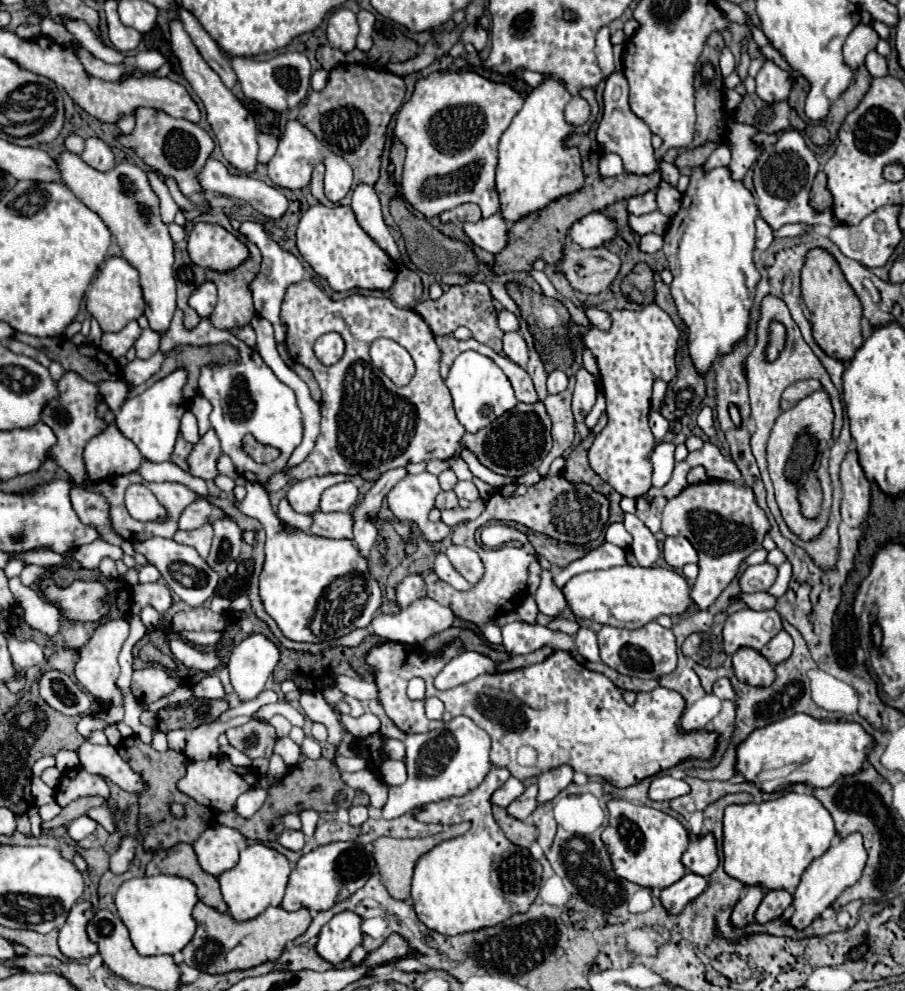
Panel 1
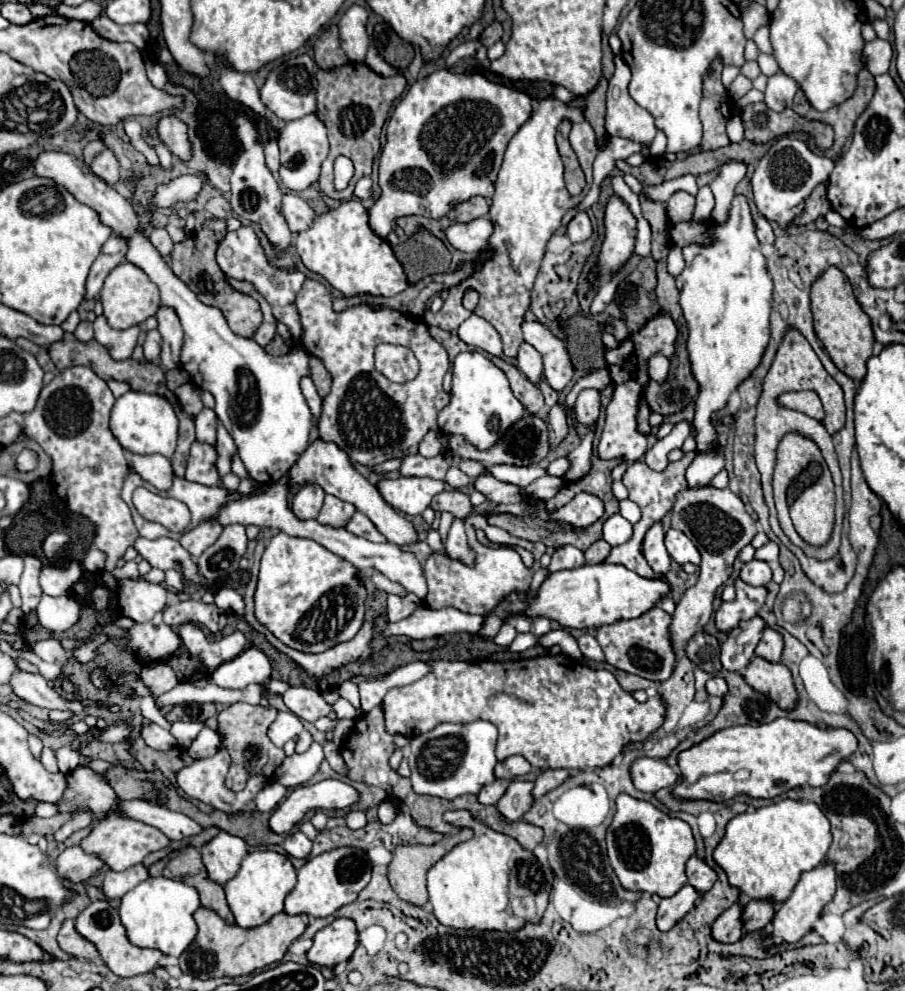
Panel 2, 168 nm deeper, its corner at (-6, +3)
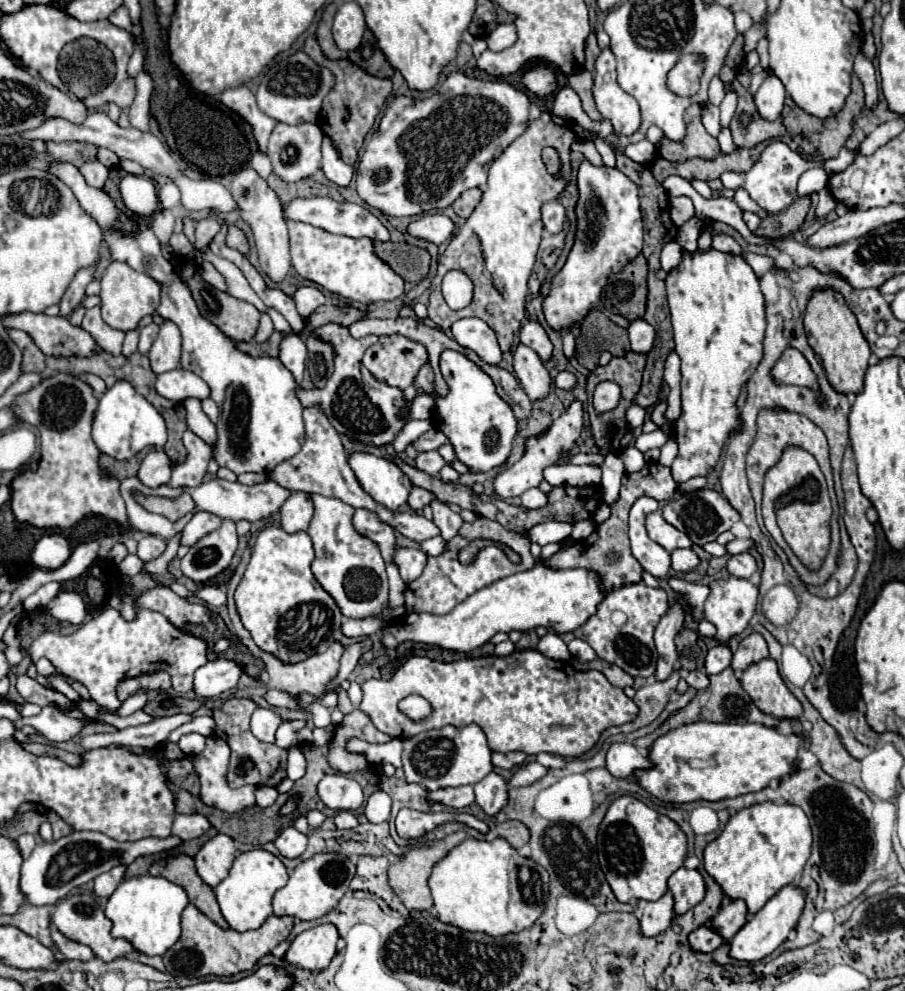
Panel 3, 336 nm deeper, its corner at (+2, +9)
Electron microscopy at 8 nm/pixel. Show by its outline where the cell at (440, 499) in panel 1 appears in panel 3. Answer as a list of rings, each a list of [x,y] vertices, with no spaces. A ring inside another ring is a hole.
[[[412,487],[410,495],[408,495],[408,505],[410,505],[414,511],[418,511],[418,509],[422,509],[424,505],[428,505],[432,499],[434,499],[434,495],[432,495],[432,493],[426,493],[426,489],[422,489],[422,487]]]

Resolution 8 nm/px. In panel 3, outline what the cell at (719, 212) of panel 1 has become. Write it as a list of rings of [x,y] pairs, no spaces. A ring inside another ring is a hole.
[[[710,249],[708,253],[696,251],[694,255],[684,253],[682,263],[668,273],[666,287],[676,353],[682,359],[682,413],[670,431],[670,435],[674,435],[674,441],[678,443],[678,457],[674,459],[670,471],[672,479],[680,483],[692,477],[706,477],[718,463],[722,447],[726,445],[730,435],[742,429],[742,419],[736,401],[742,385],[752,377],[758,363],[762,361],[766,317],[758,277],[750,269],[750,265],[746,265],[746,261],[742,261],[742,257],[738,255],[718,253],[714,249]]]

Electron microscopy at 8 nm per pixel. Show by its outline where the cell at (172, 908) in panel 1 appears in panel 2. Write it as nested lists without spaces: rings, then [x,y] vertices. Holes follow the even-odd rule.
[[[148,877],[122,897],[120,919],[128,931],[130,943],[146,949],[160,949],[164,955],[178,957],[198,933],[198,925],[192,917],[198,907],[200,897],[194,887],[176,879]]]

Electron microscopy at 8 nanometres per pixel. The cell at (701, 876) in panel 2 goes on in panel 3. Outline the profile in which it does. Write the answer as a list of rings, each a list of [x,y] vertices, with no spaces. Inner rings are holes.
[[[678,869],[670,881],[668,891],[674,897],[674,915],[684,915],[688,909],[698,905],[704,897],[704,879],[698,871]]]

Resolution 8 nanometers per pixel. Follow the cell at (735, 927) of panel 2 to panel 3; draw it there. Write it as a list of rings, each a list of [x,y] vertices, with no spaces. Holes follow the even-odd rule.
[[[702,925],[702,927],[694,929],[694,931],[688,935],[688,943],[690,943],[690,949],[692,949],[692,951],[712,953],[712,951],[718,949],[724,941],[722,941],[722,937],[718,937],[718,933],[714,933],[708,925]]]

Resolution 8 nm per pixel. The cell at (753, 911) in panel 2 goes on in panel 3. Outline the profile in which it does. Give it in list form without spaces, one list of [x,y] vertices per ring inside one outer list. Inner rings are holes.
[[[736,899],[732,901],[728,907],[722,907],[714,917],[712,917],[712,929],[724,939],[730,941],[730,937],[734,937],[734,933],[738,933],[738,929],[742,929],[742,925],[746,923],[748,911],[746,911],[746,903]]]

